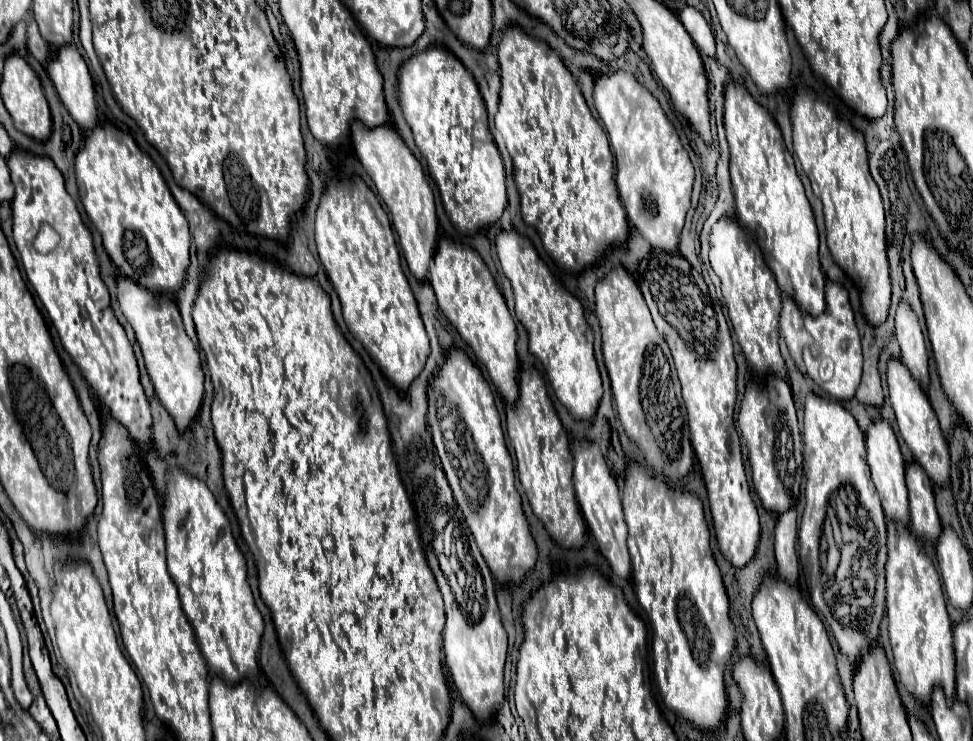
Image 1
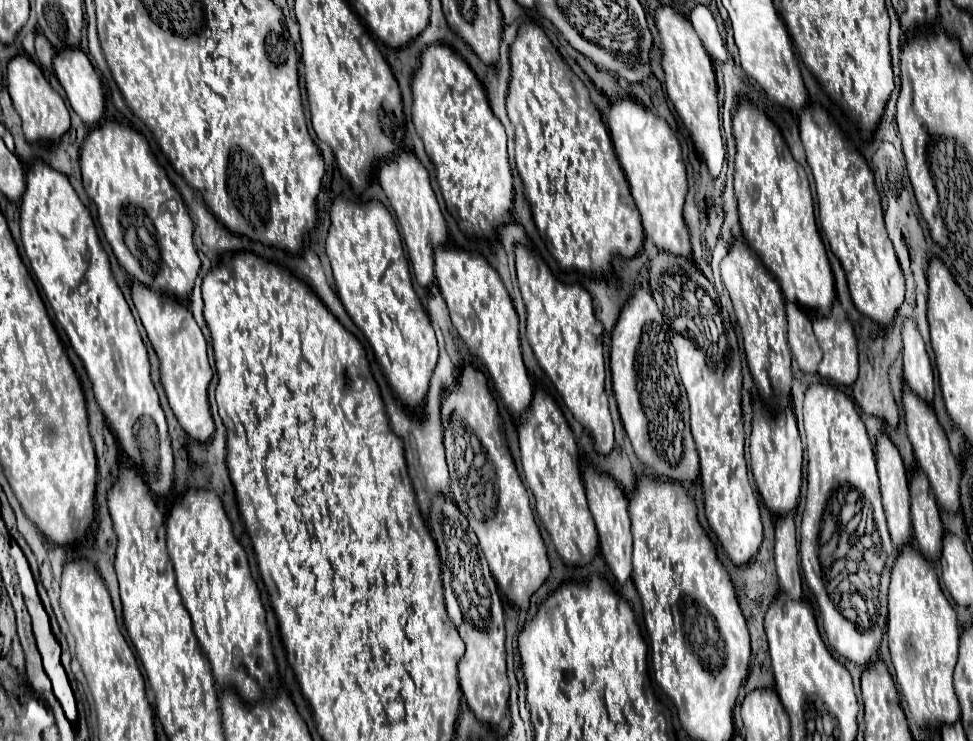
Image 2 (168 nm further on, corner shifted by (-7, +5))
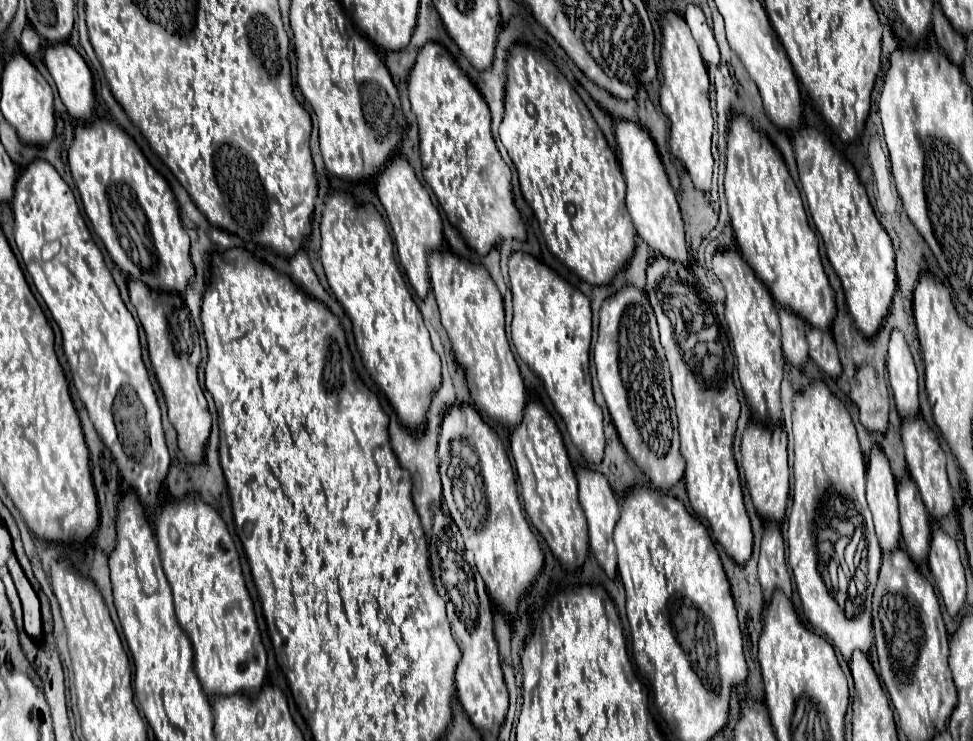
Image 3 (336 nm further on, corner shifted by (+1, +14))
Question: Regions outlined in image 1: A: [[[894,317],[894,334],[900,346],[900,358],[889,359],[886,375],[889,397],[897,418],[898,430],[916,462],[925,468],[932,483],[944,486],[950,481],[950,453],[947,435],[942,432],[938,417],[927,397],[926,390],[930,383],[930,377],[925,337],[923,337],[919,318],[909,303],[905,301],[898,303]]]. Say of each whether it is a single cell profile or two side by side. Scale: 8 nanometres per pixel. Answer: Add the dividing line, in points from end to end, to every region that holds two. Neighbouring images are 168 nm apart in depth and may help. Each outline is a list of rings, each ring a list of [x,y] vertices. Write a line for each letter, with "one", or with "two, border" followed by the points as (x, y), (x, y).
A: two, border (900, 357), (905, 368), (925, 390)

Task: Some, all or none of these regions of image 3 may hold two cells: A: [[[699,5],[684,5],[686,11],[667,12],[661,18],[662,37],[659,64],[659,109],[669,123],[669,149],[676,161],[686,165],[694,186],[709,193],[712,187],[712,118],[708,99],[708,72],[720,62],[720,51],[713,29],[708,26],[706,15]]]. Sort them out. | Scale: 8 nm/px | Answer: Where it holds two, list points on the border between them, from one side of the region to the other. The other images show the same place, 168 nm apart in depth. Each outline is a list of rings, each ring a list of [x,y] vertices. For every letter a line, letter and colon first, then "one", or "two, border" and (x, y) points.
A: two, border (681, 12), (697, 45), (701, 58), (706, 63), (708, 69)

